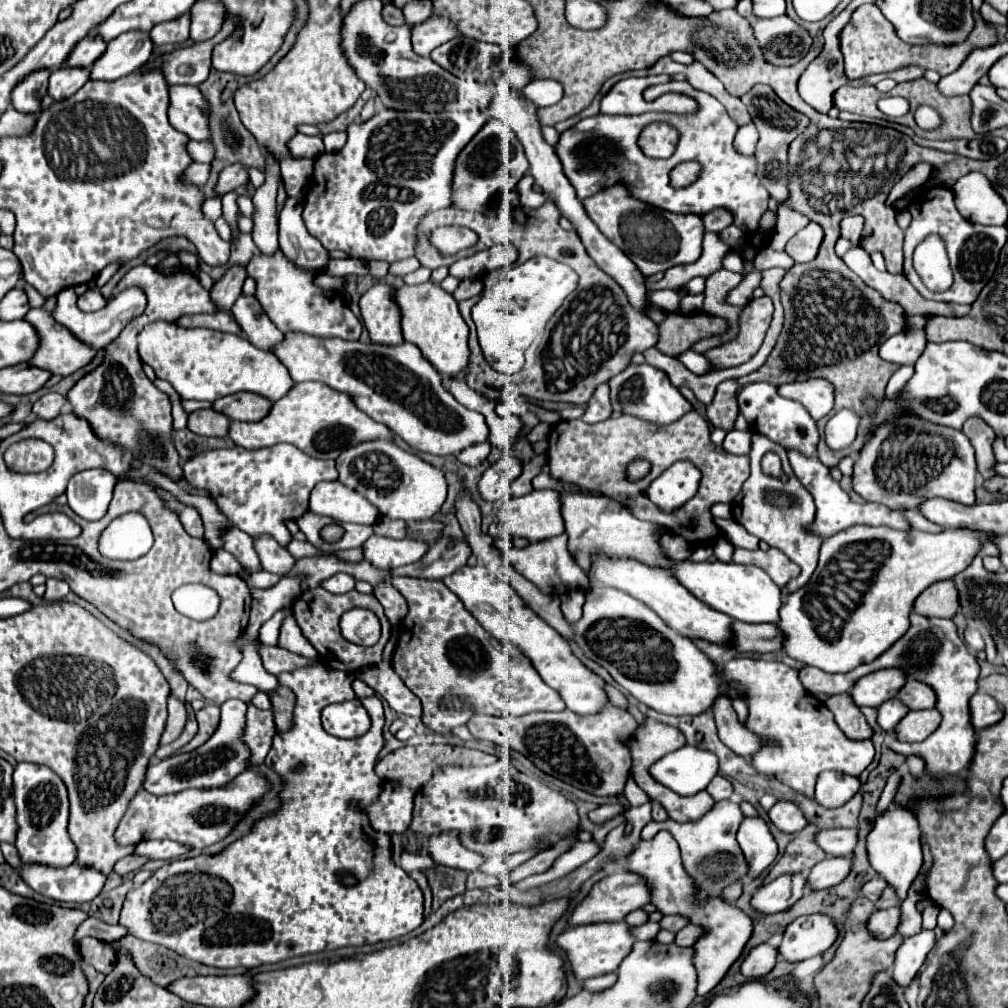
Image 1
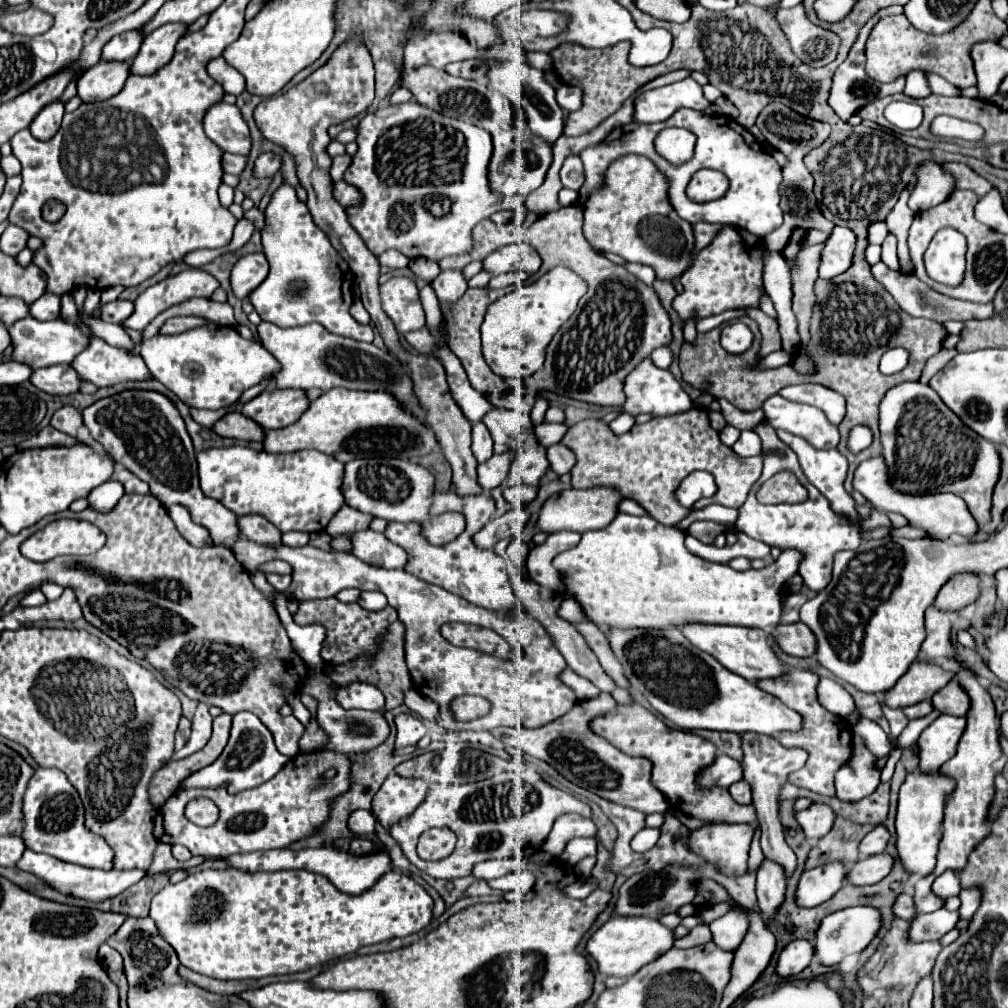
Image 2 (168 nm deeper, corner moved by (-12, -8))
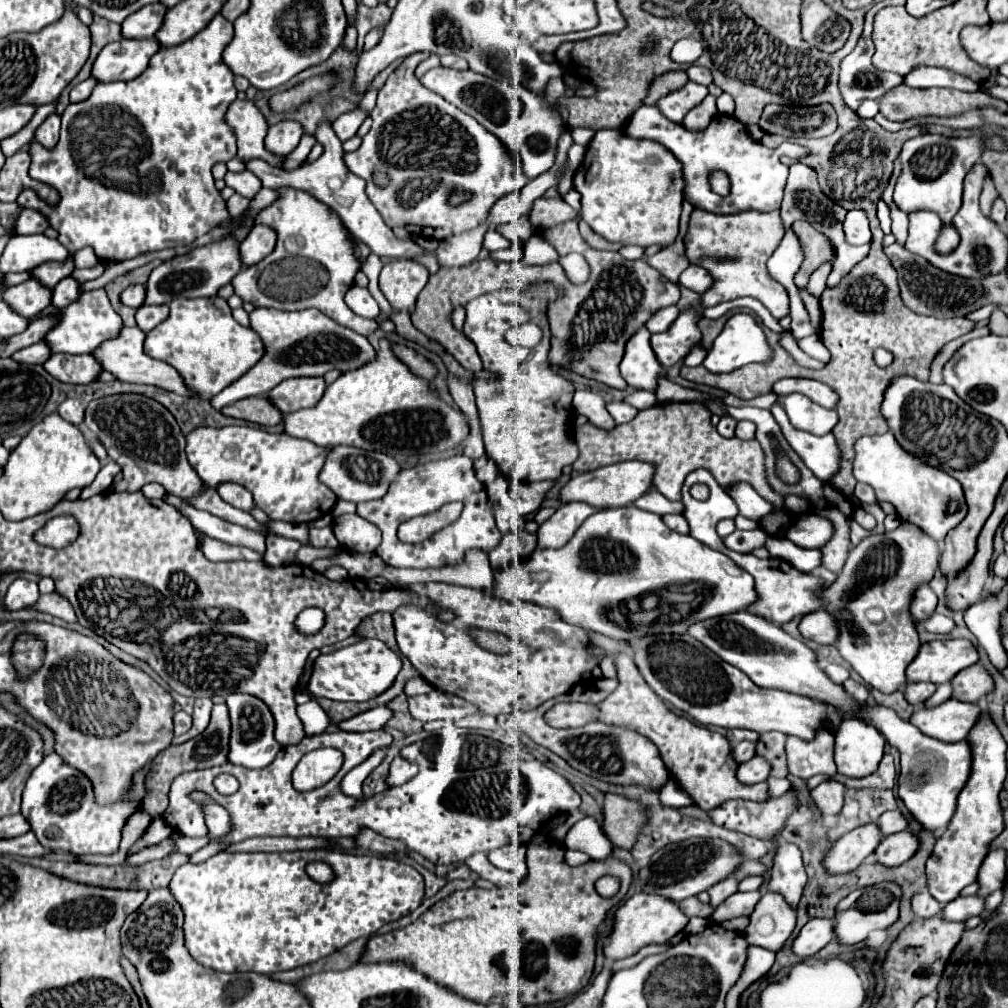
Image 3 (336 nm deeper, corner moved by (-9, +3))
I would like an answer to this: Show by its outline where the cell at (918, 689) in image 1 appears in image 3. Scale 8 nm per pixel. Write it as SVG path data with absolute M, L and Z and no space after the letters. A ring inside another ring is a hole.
M975 663L973 667L959 671L953 677L951 685L953 685L953 697L961 701L977 703L983 695L993 691L993 677L981 663Z

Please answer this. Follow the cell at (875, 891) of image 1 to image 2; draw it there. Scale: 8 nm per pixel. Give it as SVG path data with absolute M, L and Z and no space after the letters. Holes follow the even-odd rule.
M908 894L896 896L896 900L892 904L892 910L894 910L896 916L900 916L904 920L912 920L916 916L916 912L912 910L912 896L908 896Z

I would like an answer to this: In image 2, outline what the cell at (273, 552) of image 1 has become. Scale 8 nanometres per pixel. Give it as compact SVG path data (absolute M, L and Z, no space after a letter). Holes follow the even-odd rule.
M250 516L250 518L238 518L238 522L246 540L274 548L282 544L282 532L276 530L276 526L272 526L268 520L260 516Z

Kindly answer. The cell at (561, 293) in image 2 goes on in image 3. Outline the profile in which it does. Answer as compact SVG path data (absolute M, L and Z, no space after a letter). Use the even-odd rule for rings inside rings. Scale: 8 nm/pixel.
M552 283L538 284L523 291L523 295L495 291L479 295L465 305L467 317L463 333L475 343L483 369L497 375L495 379L473 381L485 453L495 461L501 475L513 481L557 479L563 467L573 465L579 457L571 429L571 397L575 385L553 371L549 361L551 329L547 307L560 296L560 290ZM523 323L537 323L543 331L543 339L531 349L515 347L505 339L511 327L521 327Z

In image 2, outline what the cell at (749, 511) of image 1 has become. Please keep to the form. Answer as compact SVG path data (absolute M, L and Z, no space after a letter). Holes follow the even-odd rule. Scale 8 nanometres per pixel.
M762 422L762 424L756 426L756 434L762 438L762 448L764 450L780 448L780 450L786 452L786 458L778 458L774 454L770 454L770 456L764 458L764 472L762 472L760 480L752 486L752 490L750 490L748 500L744 502L744 506L738 510L740 516L736 520L736 528L744 530L748 536L752 536L756 540L766 542L768 546L780 548L782 552L790 550L790 548L798 550L802 554L802 560L800 560L800 566L798 566L798 574L802 576L804 584L810 590L820 592L830 582L830 576L832 576L832 556L838 550L842 550L842 548L856 548L856 546L860 546L862 538L858 534L858 528L852 526L848 518L842 518L834 510L830 510L830 502L804 478L796 454L792 450L788 450L788 446L784 446L784 442L780 442L780 438L778 438L778 434L776 434L776 430L772 426L768 426L766 422ZM784 470L792 472L800 480L800 484L806 486L808 500L800 502L800 504L770 504L770 506L760 504L756 500L758 488L768 478L772 478L774 474L784 472Z

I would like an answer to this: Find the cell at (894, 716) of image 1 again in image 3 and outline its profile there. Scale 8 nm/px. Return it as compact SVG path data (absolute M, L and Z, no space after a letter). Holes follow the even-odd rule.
M907 683L903 693L911 705L921 705L935 693L935 689L937 689L935 683Z

